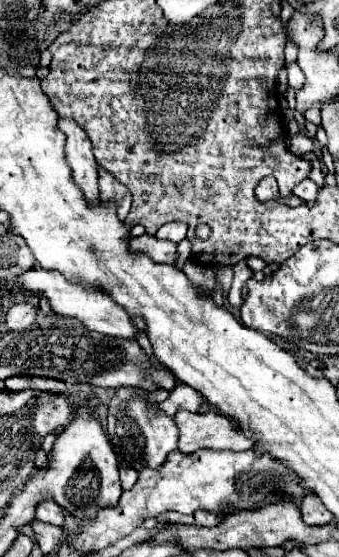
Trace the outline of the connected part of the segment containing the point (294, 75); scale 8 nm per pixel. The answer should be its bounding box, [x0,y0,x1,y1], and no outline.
[286,62,304,90]

